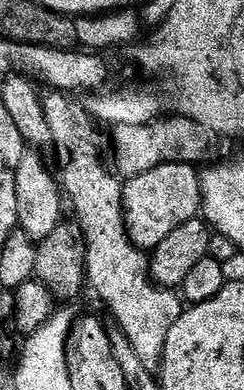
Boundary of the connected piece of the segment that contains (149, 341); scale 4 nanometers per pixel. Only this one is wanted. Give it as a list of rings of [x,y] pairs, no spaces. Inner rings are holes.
[[[49,92],[44,95],[47,124],[51,124],[52,147],[57,150],[57,158],[61,161],[59,180],[66,195],[73,197],[75,221],[81,226],[85,237],[85,277],[88,289],[94,290],[101,297],[101,302],[113,313],[116,329],[127,336],[131,348],[135,348],[135,356],[143,360],[145,367],[156,371],[161,364],[163,348],[167,344],[167,334],[183,313],[183,302],[172,289],[158,286],[149,275],[149,258],[146,251],[140,250],[127,236],[125,213],[123,212],[123,196],[121,195],[122,179],[111,169],[110,163],[101,159],[101,134],[97,131],[98,123],[84,105],[76,102],[76,97],[65,92]]]

